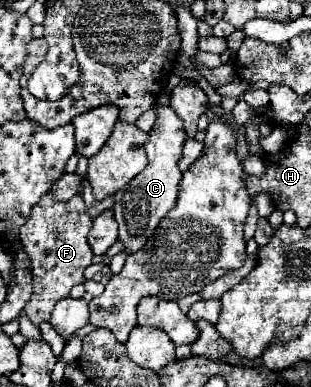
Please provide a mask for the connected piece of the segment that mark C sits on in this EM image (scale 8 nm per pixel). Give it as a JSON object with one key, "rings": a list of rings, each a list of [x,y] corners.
{"rings":[[[157,105],[155,107],[155,125],[149,131],[149,139],[143,145],[147,153],[147,167],[131,179],[131,183],[115,193],[115,219],[119,223],[119,239],[125,243],[127,253],[139,251],[147,237],[155,231],[159,221],[167,215],[167,211],[175,205],[177,193],[179,193],[179,181],[181,181],[181,171],[179,171],[179,159],[181,159],[181,147],[183,141],[187,139],[183,121],[179,115],[169,107],[169,105]]]}

